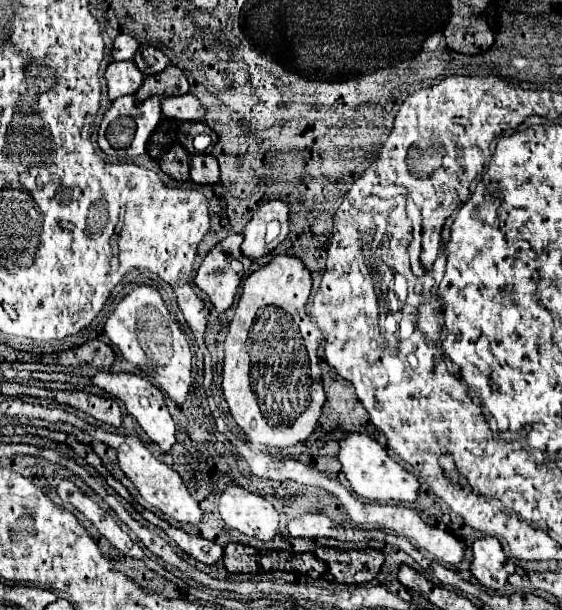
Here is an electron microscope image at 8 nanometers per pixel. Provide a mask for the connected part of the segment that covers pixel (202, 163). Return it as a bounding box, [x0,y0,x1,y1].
[190,153,218,185]

